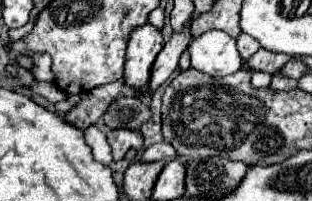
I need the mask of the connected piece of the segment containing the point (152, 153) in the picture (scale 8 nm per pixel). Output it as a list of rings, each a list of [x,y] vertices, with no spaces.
[[[166,140],[158,142],[158,144],[152,144],[144,150],[142,154],[142,162],[156,162],[156,160],[168,160],[168,158],[174,158],[176,152],[174,152],[174,146],[170,146]]]

